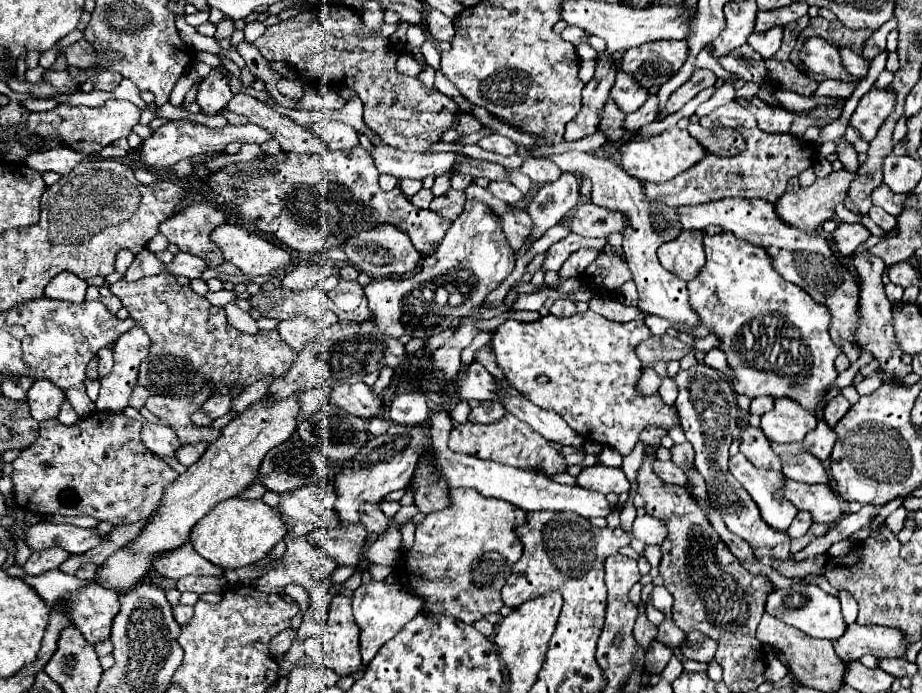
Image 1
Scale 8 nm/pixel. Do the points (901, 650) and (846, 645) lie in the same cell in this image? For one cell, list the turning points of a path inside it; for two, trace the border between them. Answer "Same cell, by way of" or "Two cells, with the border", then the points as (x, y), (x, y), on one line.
Same cell, by way of (891, 643)

